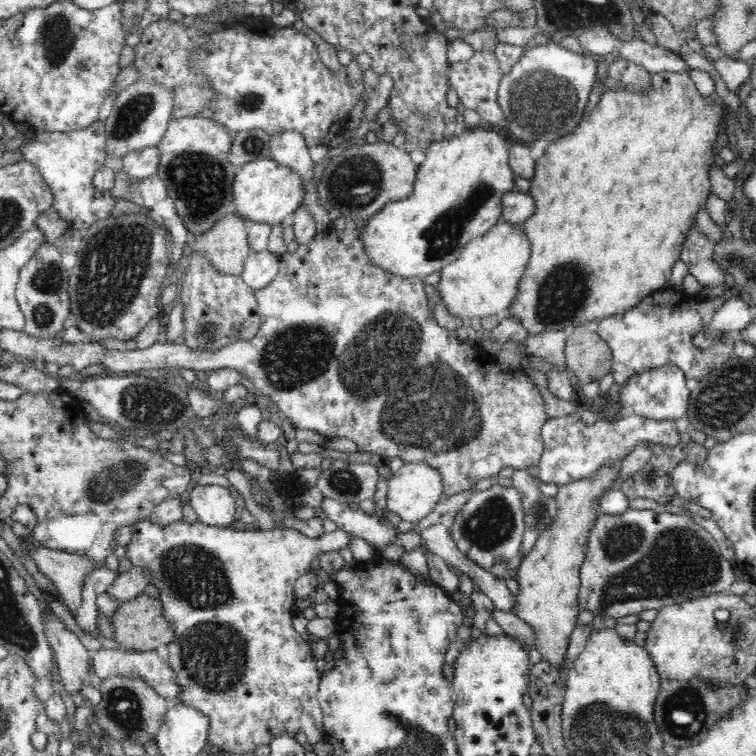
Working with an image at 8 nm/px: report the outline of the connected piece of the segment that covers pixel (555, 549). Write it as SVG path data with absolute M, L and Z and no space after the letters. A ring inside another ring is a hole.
M624 457L609 459L602 463L592 474L592 478L580 478L568 484L559 486L558 494L556 495L556 518L554 522L538 534L538 540L525 556L518 569L518 576L516 578L519 584L518 594L518 608L515 613L516 616L534 626L536 635L538 635L538 642L536 642L536 650L542 655L542 660L550 661L554 665L560 664L564 661L566 652L570 648L570 638L572 632L576 629L578 624L578 615L581 613L580 601L580 568L587 560L587 553L589 548L589 541L592 534L592 529L596 522L601 518L601 503L604 496L613 489L617 489L621 481L621 472L624 462Z

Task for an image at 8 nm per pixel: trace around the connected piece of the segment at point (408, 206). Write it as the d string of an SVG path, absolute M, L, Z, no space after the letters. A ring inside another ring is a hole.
M482 124L465 130L462 136L452 136L428 147L424 162L419 164L414 192L406 200L391 202L370 217L370 224L364 230L368 257L396 276L425 278L452 264L468 242L496 226L504 214L504 195L517 190L517 176L508 161L512 143L507 139L509 136L502 134Z

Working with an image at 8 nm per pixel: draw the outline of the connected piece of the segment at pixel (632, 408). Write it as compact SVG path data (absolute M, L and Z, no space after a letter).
M666 365L660 369L649 369L628 380L619 390L620 400L627 412L645 417L664 420L682 418L688 412L690 390L686 375L676 365Z

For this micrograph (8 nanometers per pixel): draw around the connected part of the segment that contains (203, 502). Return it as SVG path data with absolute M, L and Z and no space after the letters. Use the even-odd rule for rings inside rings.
M198 484L189 497L190 505L196 511L200 523L226 528L236 520L236 500L224 486Z

